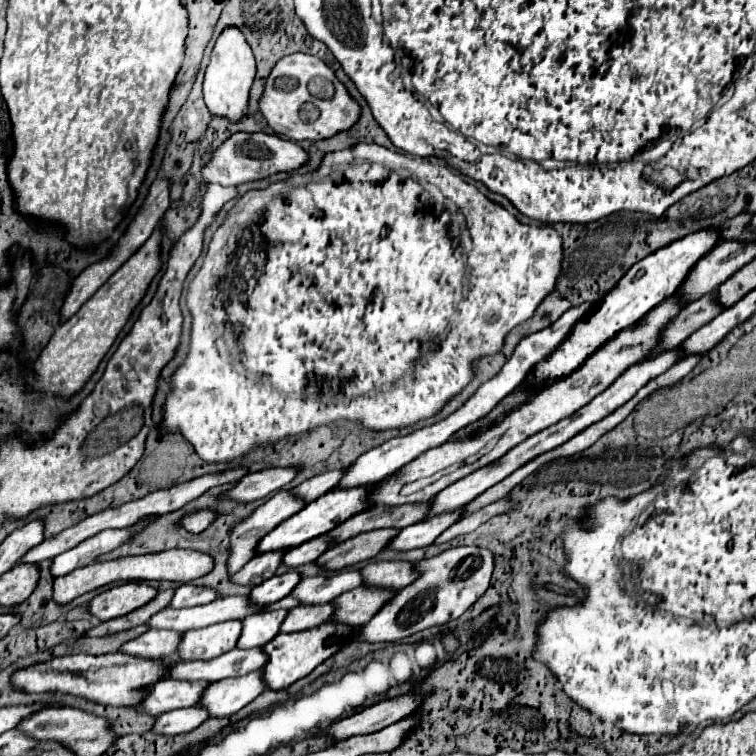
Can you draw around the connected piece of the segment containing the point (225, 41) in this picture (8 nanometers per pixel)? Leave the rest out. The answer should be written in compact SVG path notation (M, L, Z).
M237 26L223 28L223 32L215 40L209 64L205 68L205 78L203 78L203 96L211 114L239 120L247 108L247 98L249 98L253 76L255 76L255 58L245 36L241 34Z

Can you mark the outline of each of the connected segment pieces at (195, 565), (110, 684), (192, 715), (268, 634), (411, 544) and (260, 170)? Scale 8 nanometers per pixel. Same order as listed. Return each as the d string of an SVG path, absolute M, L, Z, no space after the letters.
M173 548L173 550L161 550L155 554L141 554L141 556L121 556L109 562L93 562L89 566L77 568L71 574L55 578L55 602L67 604L73 598L91 592L99 586L111 584L111 582L133 582L133 580L173 580L173 582L191 582L195 578L205 576L213 568L213 560L209 554L197 552L197 550L183 550L183 548Z
M71 654L51 658L47 662L33 664L29 668L15 670L11 674L11 684L25 694L47 694L61 692L69 696L79 696L103 706L131 706L141 700L141 686L153 684L165 678L165 662L127 658L127 654L105 654L105 656L87 656Z
M195 706L179 708L179 710L171 710L171 712L163 712L163 714L155 716L151 732L161 734L161 736L185 734L185 732L191 732L193 728L197 728L207 718L209 716L205 714L205 710L199 710Z
M267 610L267 612L257 612L247 618L243 618L243 630L237 640L237 648L259 648L269 638L273 638L279 632L281 618L285 618L287 610Z
M455 510L453 514L441 514L441 518L433 518L433 522L417 522L413 526L407 526L399 530L399 534L387 544L387 550L405 552L405 550L429 546L445 528L457 522L459 516L461 516L461 510Z
M235 132L231 134L217 150L213 150L209 154L209 160L201 166L201 178L207 182L217 182L223 186L237 186L241 182L249 182L249 180L259 180L259 178L267 178L275 172L289 172L295 170L299 166L303 166L303 162L307 160L305 150L295 144L293 140L275 136L275 134L265 134L265 132Z

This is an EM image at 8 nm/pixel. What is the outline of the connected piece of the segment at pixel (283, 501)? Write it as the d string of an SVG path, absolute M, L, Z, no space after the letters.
M279 490L265 504L257 506L247 518L235 522L229 534L227 572L235 574L237 570L241 570L255 556L253 546L257 546L257 538L273 530L273 526L281 524L301 508L303 508L301 500L293 498L285 490Z

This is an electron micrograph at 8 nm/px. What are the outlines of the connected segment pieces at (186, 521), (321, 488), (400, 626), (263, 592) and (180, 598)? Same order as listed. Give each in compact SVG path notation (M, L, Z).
M201 510L201 512L193 512L193 514L185 516L181 524L183 524L185 530L197 534L197 532L203 532L203 530L213 522L213 518L215 518L215 512L211 512L211 510Z
M335 470L335 472L325 472L325 474L321 474L321 476L313 476L313 478L305 480L303 484L295 486L295 488L289 490L289 492L297 494L297 498L301 496L301 498L305 500L305 504L309 504L313 498L319 498L319 496L323 496L325 492L329 492L331 488L335 488L335 484L339 482L341 474L343 474L341 470Z
M457 546L449 548L433 558L419 560L415 566L417 578L395 592L395 596L381 606L381 610L357 630L361 642L397 642L415 632L431 626L443 626L457 620L471 604L475 604L489 588L493 572L493 554L479 546Z
M285 572L281 576L273 576L273 578L265 580L263 584L253 586L253 590L249 592L249 602L253 602L253 606L257 606L257 608L275 604L277 600L285 598L289 594L289 590L293 590L293 586L297 586L299 580L301 580L301 576L297 572Z
M181 584L175 594L173 600L169 604L169 608L187 608L187 606L201 606L201 604L209 604L217 598L217 592L213 588L199 588L193 584Z

